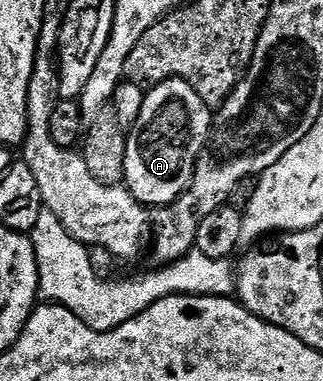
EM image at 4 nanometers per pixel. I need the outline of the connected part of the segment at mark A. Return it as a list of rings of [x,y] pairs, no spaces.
[[[169,78],[145,91],[139,119],[126,135],[124,185],[147,208],[167,206],[190,188],[202,149],[212,138],[212,110],[184,80]]]

